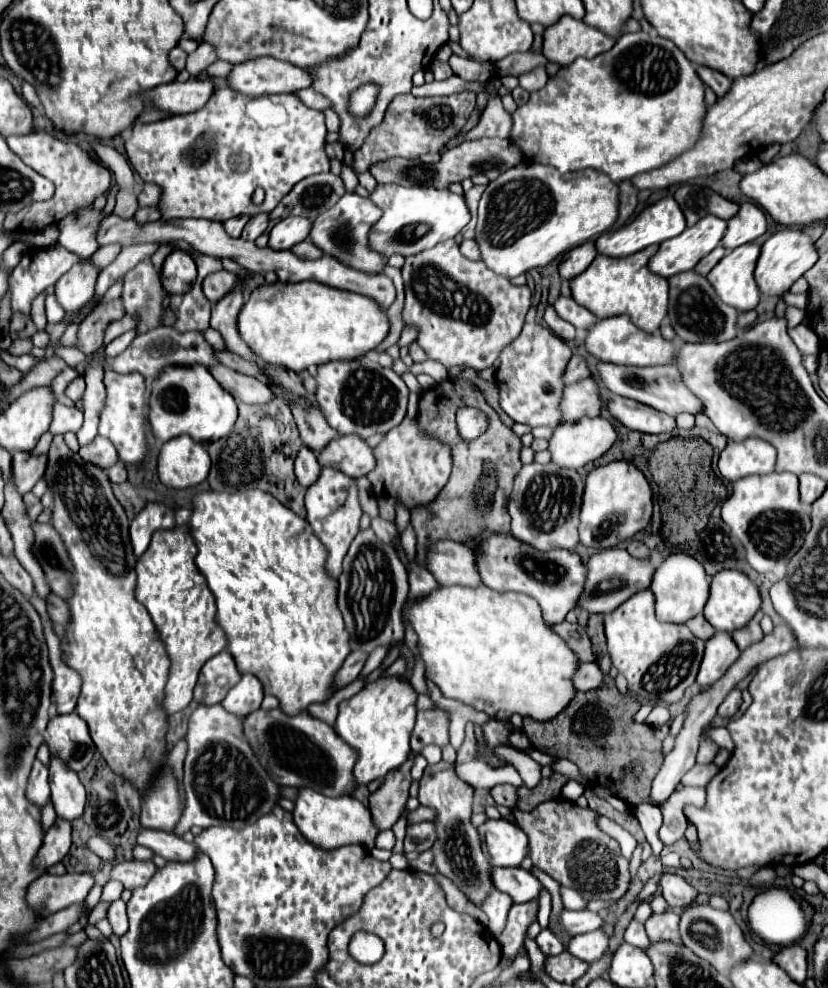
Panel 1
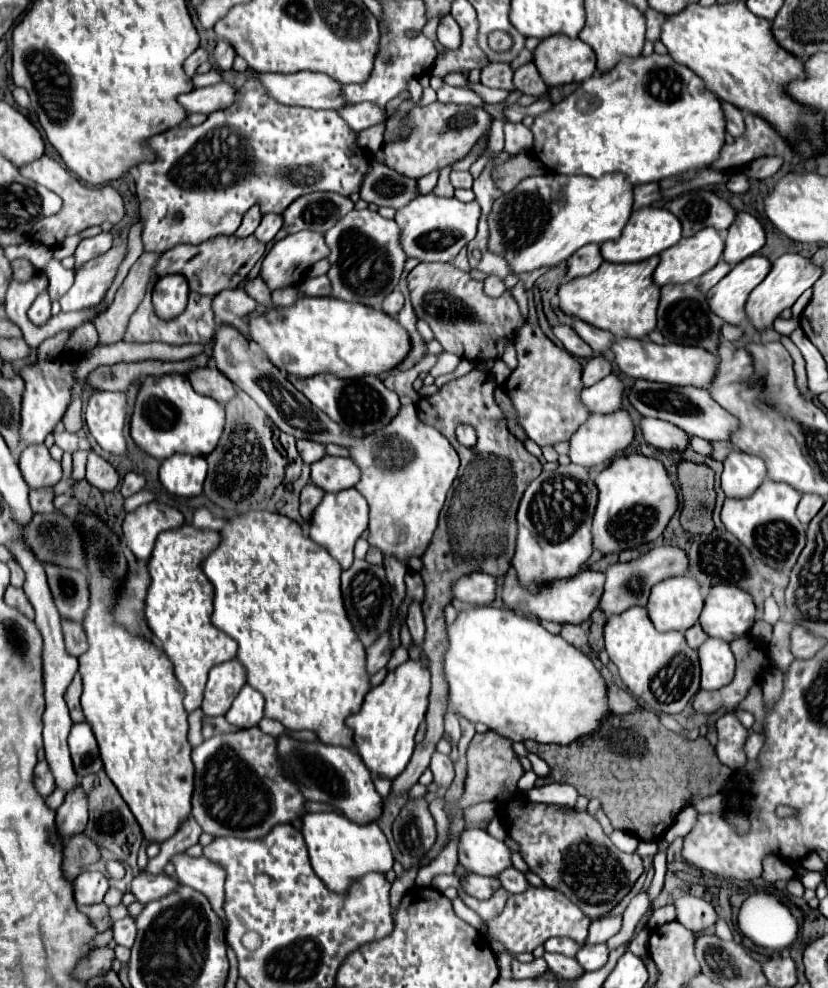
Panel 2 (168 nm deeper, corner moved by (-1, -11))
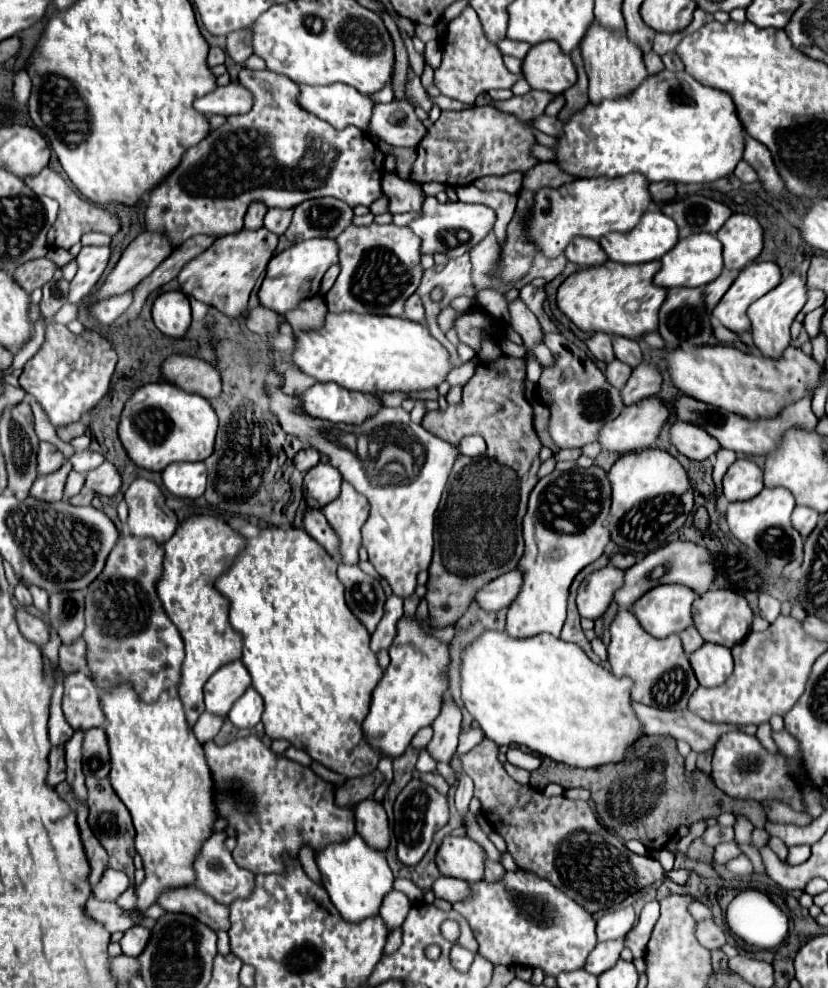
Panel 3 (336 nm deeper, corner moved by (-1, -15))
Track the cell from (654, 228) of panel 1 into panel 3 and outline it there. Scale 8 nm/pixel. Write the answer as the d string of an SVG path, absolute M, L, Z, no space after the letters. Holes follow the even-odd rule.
M645 212L641 222L633 230L625 232L625 234L621 234L621 232L607 234L599 240L599 244L605 250L605 254L609 256L609 260L613 260L613 262L643 264L643 262L659 260L665 252L669 252L677 244L677 240L679 240L677 226L673 224L673 220L669 220L669 216L665 216L663 212Z

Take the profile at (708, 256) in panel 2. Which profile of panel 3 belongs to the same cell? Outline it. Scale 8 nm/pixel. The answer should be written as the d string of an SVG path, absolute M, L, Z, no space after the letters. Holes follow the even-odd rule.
M697 234L681 238L673 250L669 250L661 258L661 270L655 274L655 284L663 288L675 288L675 286L705 286L713 282L721 270L723 270L723 258L721 258L721 242L717 236L709 234Z

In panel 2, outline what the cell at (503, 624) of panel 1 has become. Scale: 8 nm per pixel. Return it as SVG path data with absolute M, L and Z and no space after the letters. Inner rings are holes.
M491 604L489 606L475 606L475 608L459 612L455 622L447 624L447 640L449 640L449 648L447 648L447 654L443 656L443 676L445 676L447 688L449 688L449 704L463 718L467 718L471 722L483 722L489 730L493 730L509 740L515 740L515 742L537 740L541 744L571 744L573 740L577 740L577 736L593 732L593 728L597 728L597 720L601 720L601 716L605 716L605 712L609 712L609 708L605 708L605 680L601 678L601 674L597 672L597 668L589 660L589 656L585 656L583 652L579 652L577 648L567 644L561 636L547 632L533 618L519 616L507 608L499 608L499 606L491 606Z

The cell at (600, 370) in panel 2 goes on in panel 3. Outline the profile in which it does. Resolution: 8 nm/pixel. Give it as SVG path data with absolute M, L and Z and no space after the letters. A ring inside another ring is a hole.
M615 360L615 362L611 362L611 364L607 366L605 376L607 376L607 380L609 380L613 386L623 388L623 386L627 384L629 376L631 376L631 366L627 366L627 364Z

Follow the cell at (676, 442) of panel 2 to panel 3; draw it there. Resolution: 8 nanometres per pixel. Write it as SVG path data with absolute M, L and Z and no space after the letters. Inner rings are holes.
M677 422L671 426L671 442L691 460L707 460L721 448L707 430L689 422Z

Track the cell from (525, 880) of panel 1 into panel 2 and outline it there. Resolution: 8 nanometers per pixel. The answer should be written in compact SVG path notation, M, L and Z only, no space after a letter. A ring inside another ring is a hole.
M467 874L463 880L463 890L469 896L475 896L477 900L489 900L495 890L501 888L499 878L487 878L487 876L477 876L477 874Z

